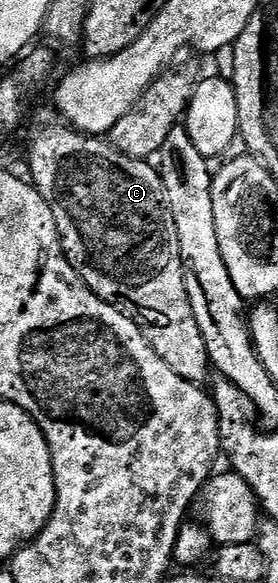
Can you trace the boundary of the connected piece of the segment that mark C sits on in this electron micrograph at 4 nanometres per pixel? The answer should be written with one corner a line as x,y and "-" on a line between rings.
49,124
34,134
33,145
29,148
28,175
33,187
43,194
47,206
51,206
51,214
55,214
65,257
96,296
133,319
155,354
159,354
179,378
204,385
211,373
209,355
199,322
195,322
191,310
179,250
179,230
175,230
175,214
169,205
160,171
154,165
152,168
149,160
133,160
116,151
108,139
61,124

